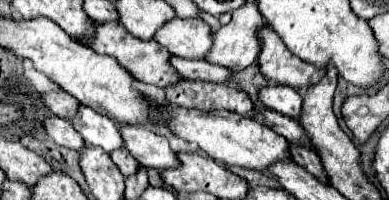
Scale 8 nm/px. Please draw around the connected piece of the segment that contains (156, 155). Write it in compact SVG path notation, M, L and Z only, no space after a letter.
M119 124L119 132L123 138L125 150L129 150L131 156L145 168L165 170L179 164L165 136L153 130L147 130L145 126L139 126L139 124Z

